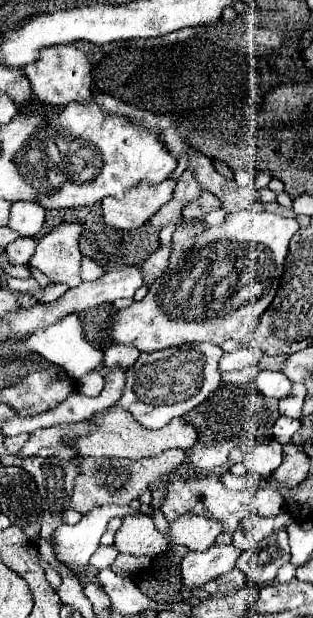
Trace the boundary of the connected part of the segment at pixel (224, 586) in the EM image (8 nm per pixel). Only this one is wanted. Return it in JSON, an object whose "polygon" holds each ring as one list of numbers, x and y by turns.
{"polygon":[[234,568,229,573,221,575,219,578,210,581,203,587,208,593,231,593,231,591,237,591,245,585,245,575,241,573,239,569]]}

